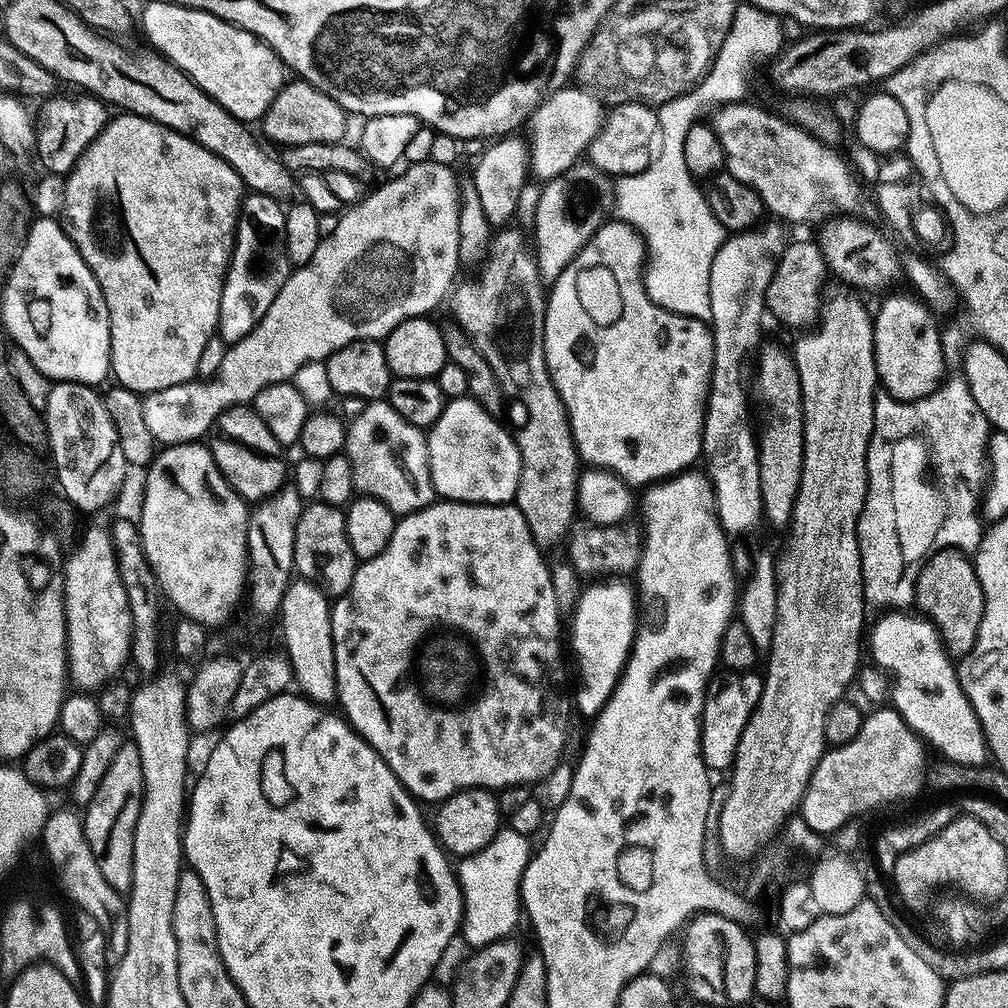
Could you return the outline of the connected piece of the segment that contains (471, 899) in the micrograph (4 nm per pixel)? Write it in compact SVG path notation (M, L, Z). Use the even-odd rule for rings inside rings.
M504 826L486 847L457 863L457 880L464 904L462 938L464 936L470 947L507 939L513 933L511 931L522 916L520 882L532 857L530 844L529 837L518 834L511 826Z

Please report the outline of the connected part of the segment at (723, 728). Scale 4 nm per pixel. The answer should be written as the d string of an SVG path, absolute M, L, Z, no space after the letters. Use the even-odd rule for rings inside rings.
M725 671L723 675L708 681L704 709L700 715L700 757L713 773L720 772L723 768L724 771L731 769L732 763L736 761L738 738L742 738L742 730L748 725L764 689L764 681L755 671Z

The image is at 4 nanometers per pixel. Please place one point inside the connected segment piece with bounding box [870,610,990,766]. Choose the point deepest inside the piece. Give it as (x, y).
(924, 689)

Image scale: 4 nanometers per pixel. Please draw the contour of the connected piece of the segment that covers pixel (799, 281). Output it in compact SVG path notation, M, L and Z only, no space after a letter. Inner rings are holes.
M796 240L785 247L782 258L778 262L778 266L774 270L774 278L770 278L770 286L766 290L766 298L764 303L767 311L772 312L785 324L788 328L804 328L800 330L808 330L813 327L821 319L822 302L820 306L820 291L824 288L824 276L826 277L826 265L824 256L820 252L819 243L808 240Z

